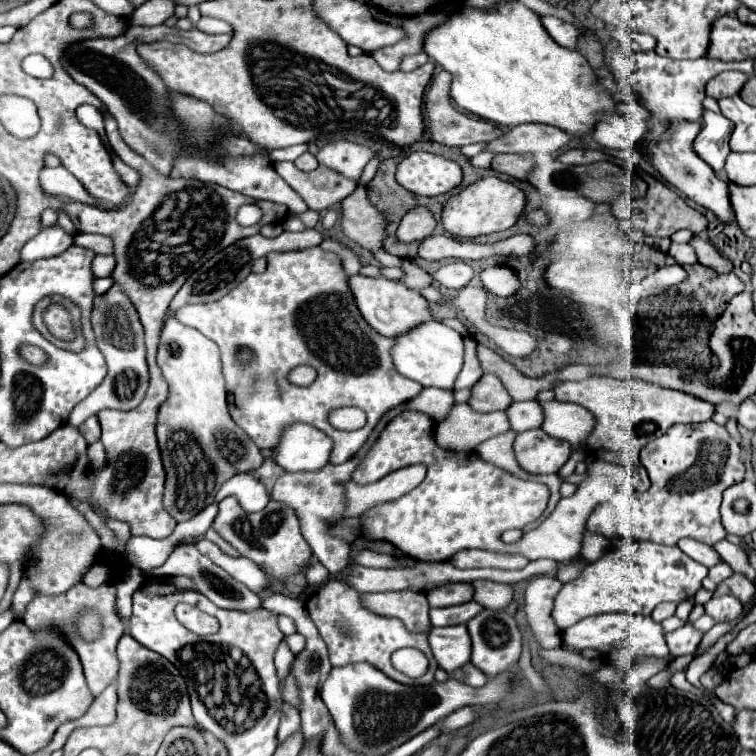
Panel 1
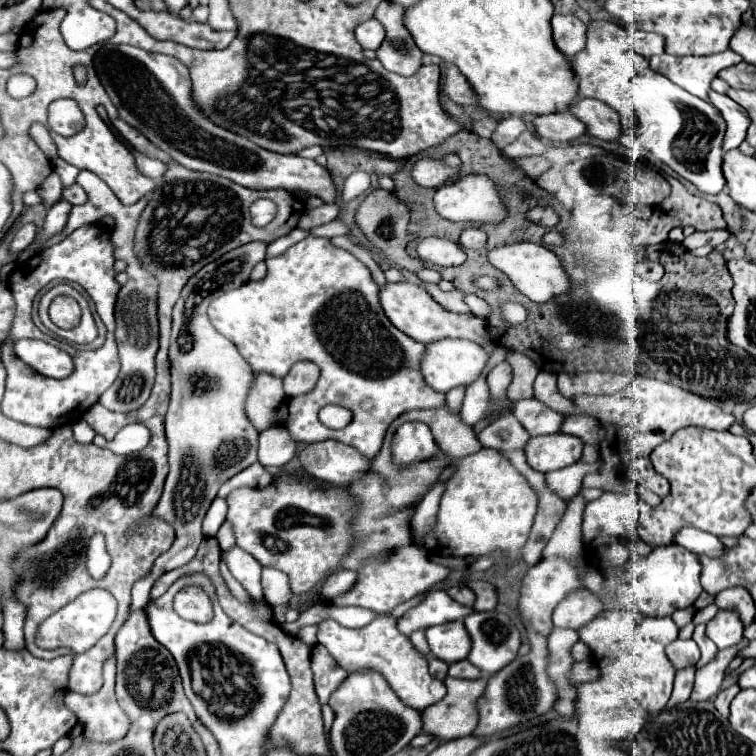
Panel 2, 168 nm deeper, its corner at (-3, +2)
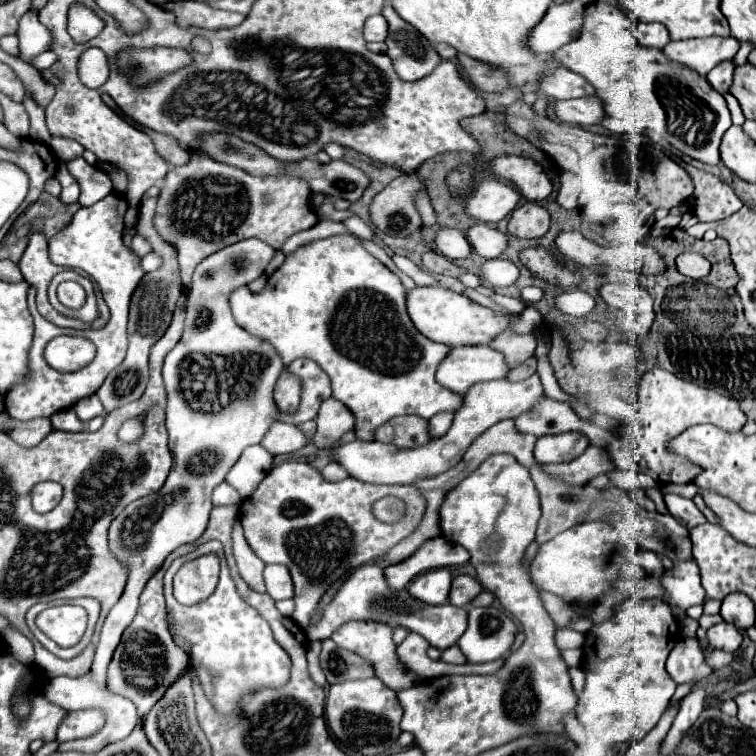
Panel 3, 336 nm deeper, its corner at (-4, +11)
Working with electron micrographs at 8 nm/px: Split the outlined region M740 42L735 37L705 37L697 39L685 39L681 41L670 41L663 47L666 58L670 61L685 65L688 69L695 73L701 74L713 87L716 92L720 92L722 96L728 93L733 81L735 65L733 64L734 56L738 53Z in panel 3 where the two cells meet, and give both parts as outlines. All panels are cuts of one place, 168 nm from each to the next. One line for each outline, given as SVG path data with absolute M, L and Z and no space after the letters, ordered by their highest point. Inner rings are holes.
M705 37L670 41L663 47L666 58L685 65L706 78L708 72L723 61L734 60L740 42L735 37Z
M733 60L723 61L710 70L705 79L716 92L720 92L724 96L730 90L734 72L735 65L733 64Z

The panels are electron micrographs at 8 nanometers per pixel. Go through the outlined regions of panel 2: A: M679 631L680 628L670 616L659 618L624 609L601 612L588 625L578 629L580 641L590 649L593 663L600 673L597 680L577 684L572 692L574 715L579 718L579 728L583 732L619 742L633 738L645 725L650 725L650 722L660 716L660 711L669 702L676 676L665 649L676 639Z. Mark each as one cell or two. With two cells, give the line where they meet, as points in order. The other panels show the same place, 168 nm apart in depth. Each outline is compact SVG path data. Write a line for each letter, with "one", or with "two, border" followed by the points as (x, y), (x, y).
A: one

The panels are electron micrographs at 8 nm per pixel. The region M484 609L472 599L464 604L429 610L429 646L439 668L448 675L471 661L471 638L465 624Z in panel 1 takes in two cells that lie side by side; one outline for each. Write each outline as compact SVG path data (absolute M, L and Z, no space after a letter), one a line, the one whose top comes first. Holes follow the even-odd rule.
M473 599L464 604L456 604L456 606L432 608L429 610L431 627L467 624L474 616L484 611L484 609L484 607L481 607L481 605Z
M465 624L430 629L429 646L441 670L452 675L471 661L471 638Z

